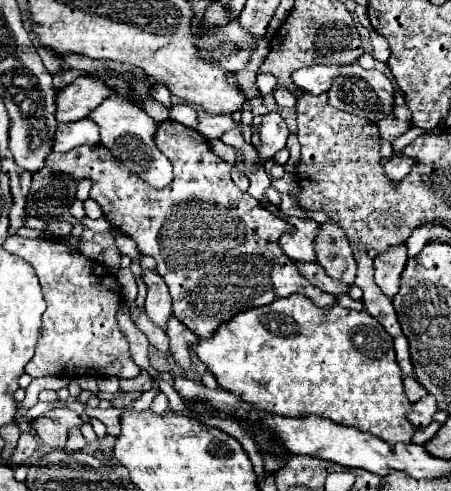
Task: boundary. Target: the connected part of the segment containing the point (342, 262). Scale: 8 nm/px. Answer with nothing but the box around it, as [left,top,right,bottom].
[315,221,357,285]

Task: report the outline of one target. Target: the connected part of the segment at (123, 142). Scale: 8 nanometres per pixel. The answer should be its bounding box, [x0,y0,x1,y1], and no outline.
[89,95,173,189]

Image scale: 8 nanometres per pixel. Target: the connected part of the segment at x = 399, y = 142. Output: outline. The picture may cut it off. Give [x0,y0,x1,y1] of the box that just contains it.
[392,126,427,151]

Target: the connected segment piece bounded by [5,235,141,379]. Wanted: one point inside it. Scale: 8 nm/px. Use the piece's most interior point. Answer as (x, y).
(79, 336)

